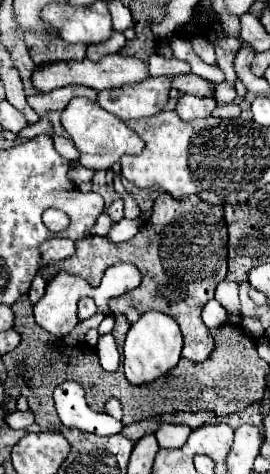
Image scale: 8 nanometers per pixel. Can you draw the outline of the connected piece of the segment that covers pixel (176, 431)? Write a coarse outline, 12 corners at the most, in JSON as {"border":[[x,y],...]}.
{"border":[[162,424],[156,432],[160,448],[180,448],[192,428]]}

